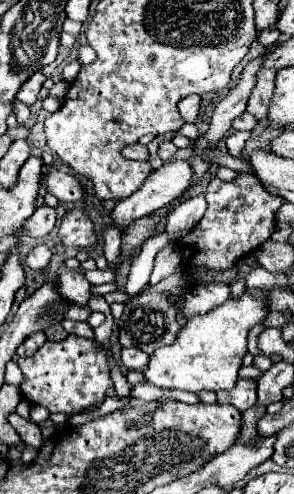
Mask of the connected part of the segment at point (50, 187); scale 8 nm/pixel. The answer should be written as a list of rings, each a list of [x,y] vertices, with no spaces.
[[[56,169],[44,171],[42,179],[40,179],[40,185],[46,189],[46,193],[54,195],[62,203],[76,203],[84,195],[80,183],[70,173],[56,171]]]

